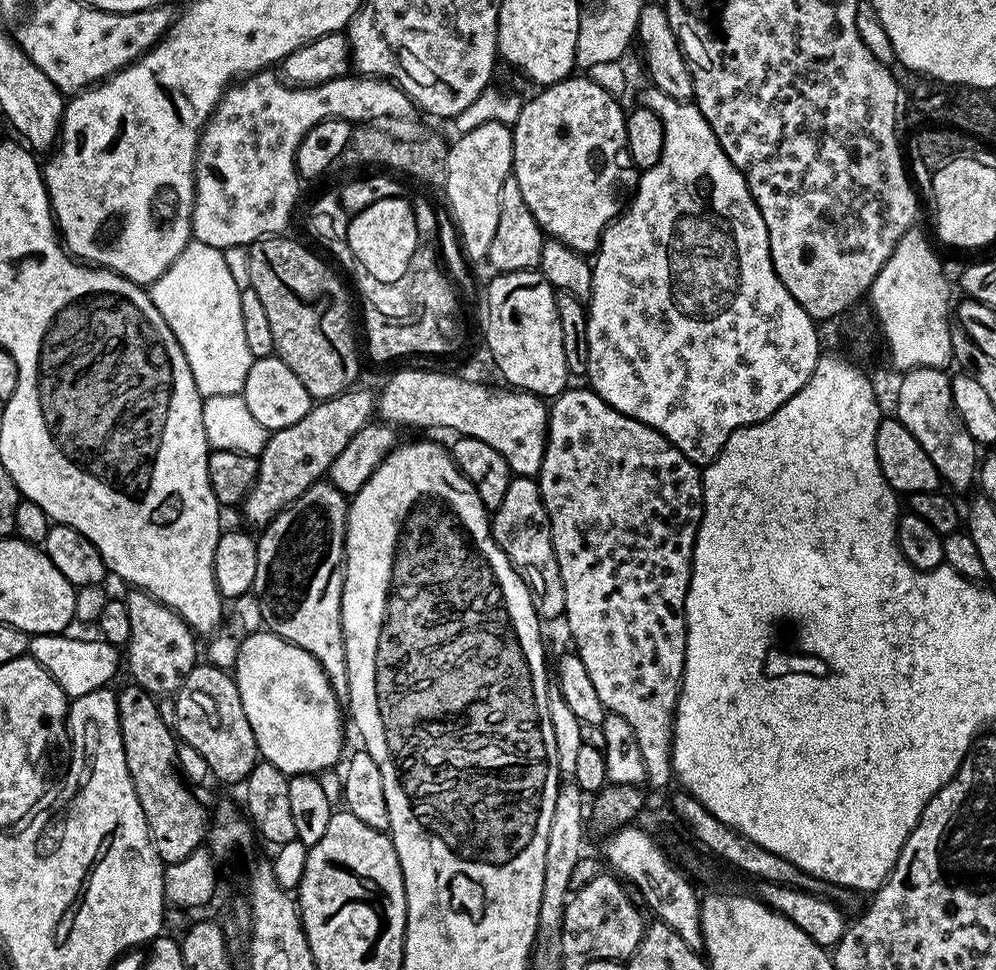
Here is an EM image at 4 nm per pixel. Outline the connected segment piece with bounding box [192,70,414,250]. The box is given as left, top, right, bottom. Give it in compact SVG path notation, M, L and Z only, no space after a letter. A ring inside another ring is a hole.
M261 70L253 72L252 75L243 77L239 82L233 83L231 87L221 96L219 104L216 105L212 115L208 118L208 123L204 126L204 133L200 136L200 147L196 154L196 201L192 207L192 234L193 237L206 246L214 246L221 250L225 248L239 248L252 244L255 240L260 240L264 236L275 236L285 231L284 227L292 220L292 211L296 208L296 199L300 196L300 184L302 177L296 171L296 155L300 153L300 143L310 134L314 126L323 120L347 120L349 122L384 122L380 120L396 120L399 116L404 116L414 108L408 95L390 80L382 80L370 76L359 74L349 74L339 76L330 82L315 84L312 88L302 88L299 86L289 86L283 79L278 78L272 70Z

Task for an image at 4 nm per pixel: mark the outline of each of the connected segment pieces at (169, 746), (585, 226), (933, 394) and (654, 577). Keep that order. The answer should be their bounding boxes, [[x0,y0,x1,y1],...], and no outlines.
[[116,683,210,865],[512,74,638,254],[895,367,978,490],[538,387,704,813]]

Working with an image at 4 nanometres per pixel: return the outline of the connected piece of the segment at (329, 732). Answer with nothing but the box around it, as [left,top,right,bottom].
[234,630,344,778]

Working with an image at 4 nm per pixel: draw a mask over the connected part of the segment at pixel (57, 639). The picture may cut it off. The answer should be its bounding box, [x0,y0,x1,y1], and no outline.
[29,633,122,699]

